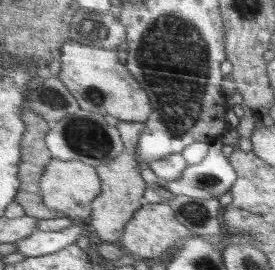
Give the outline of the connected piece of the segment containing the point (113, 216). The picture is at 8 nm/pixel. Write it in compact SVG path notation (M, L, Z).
M126 150L116 158L97 166L97 172L102 180L102 192L92 202L93 214L88 218L87 225L98 240L111 243L120 242L129 220L141 208L144 190L148 184L140 175L137 160Z

